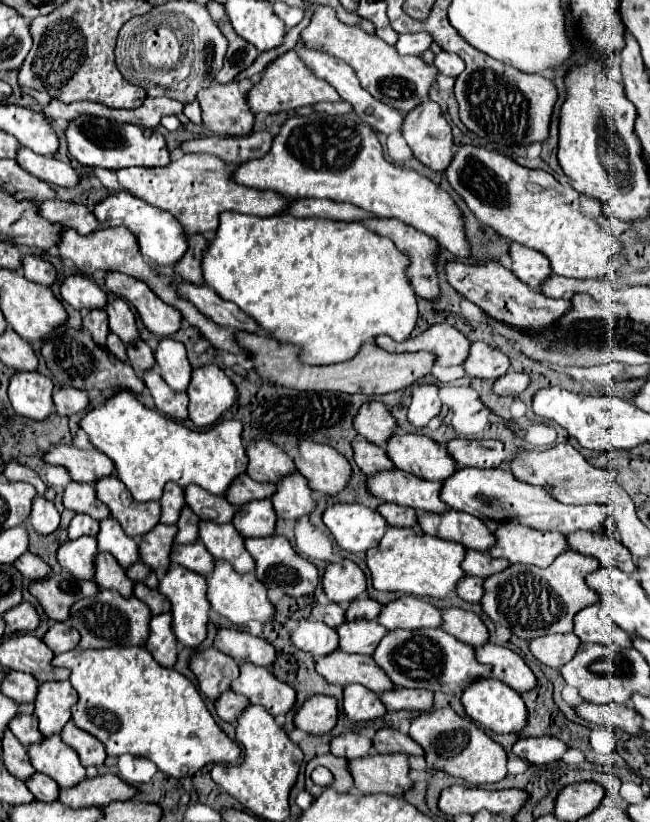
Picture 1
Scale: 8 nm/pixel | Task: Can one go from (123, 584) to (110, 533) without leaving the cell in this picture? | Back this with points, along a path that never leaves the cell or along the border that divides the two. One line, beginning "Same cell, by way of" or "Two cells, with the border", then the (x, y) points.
Two cells, with the border (100, 552), (111, 553), (111, 555), (115, 557), (115, 559), (119, 562), (119, 565), (121, 565), (121, 567), (124, 570), (126, 570)

